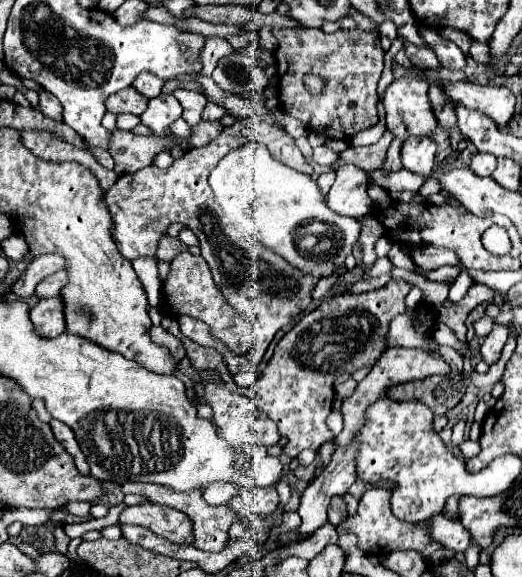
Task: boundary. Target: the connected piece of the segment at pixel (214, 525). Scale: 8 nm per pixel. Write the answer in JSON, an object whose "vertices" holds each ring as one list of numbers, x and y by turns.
{"vertices":[[127,482,127,484,123,484,123,494,143,494,155,504,165,504,165,506,171,506,171,508,181,510,183,514,187,514,191,524,193,524,193,536,195,536,193,546,199,548,199,550,217,552,217,550,225,548,225,544,229,542,227,530,229,530,229,526,233,522,233,510,227,504,209,506,203,500,203,492,177,492,177,490,169,488,169,486,159,486,159,484,151,484,151,482]]}

